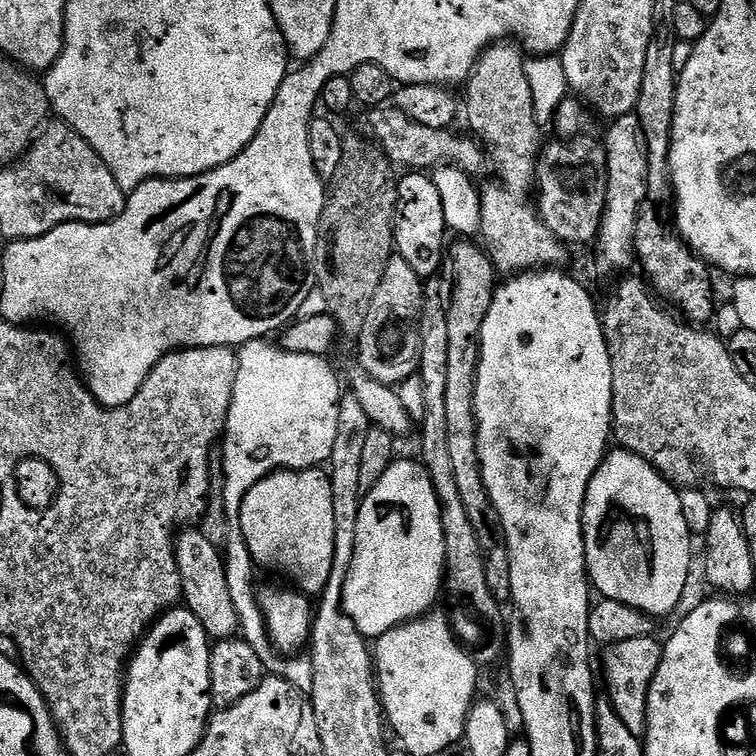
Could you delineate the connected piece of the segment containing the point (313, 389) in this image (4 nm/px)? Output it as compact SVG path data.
M267 339L252 340L250 343L243 345L239 349L236 358L236 381L232 384L232 405L228 411L228 421L224 423L224 431L222 433L222 448L224 444L224 469L222 469L222 475L224 478L224 512L229 518L227 539L222 545L222 555L224 557L224 573L226 574L226 586L230 592L230 599L234 602L234 610L238 614L238 626L240 627L239 635L253 648L254 654L258 654L258 658L262 658L265 669L271 675L281 676L286 682L290 682L298 691L308 694L311 693L314 686L314 670L312 669L311 659L304 658L304 660L296 660L300 658L285 658L281 653L277 652L274 645L272 645L272 639L268 637L268 631L266 630L266 622L264 621L264 615L262 610L258 606L258 598L256 597L258 591L258 583L256 584L256 576L254 571L254 565L252 562L252 555L250 550L246 546L244 536L240 533L240 525L236 523L240 519L240 507L242 502L246 498L246 494L257 484L262 478L266 478L270 473L277 470L291 470L294 468L314 468L317 466L327 465L330 454L334 450L334 434L336 433L336 427L338 426L338 410L340 409L340 402L342 399L342 391L336 385L336 372L327 363L329 362L323 356L311 356L310 354L294 354L293 352L287 352L285 348L277 346L275 343L269 342Z

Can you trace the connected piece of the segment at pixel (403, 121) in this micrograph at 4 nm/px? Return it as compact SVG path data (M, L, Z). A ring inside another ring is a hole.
M394 106L373 108L367 113L367 135L378 145L381 152L392 161L393 165L404 170L432 170L440 165L460 168L469 176L479 177L479 172L486 168L486 152L471 135L455 136L455 131L443 128L430 130L430 126L418 126L402 110Z

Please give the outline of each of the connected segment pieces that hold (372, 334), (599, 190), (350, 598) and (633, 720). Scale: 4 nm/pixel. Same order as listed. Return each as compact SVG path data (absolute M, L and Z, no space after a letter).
M396 254L382 274L382 286L374 293L370 310L362 322L358 337L360 343L359 367L370 378L389 386L399 386L420 370L420 310L424 305L425 285L404 259Z
M568 138L564 144L543 149L536 165L536 188L540 192L538 215L565 245L591 245L599 237L606 206L606 154L599 139Z
M413 460L393 462L386 474L378 478L378 486L371 488L360 501L358 538L354 542L354 558L344 587L344 609L366 638L379 638L399 624L420 619L437 607L436 599L442 596L446 554L442 510L430 474L423 463Z
M655 635L646 638L630 638L630 642L614 642L603 649L604 652L604 684L608 687L607 703L622 718L630 734L643 737L648 723L648 695L650 682L654 682L654 674L658 674L658 666L664 653L661 641Z

